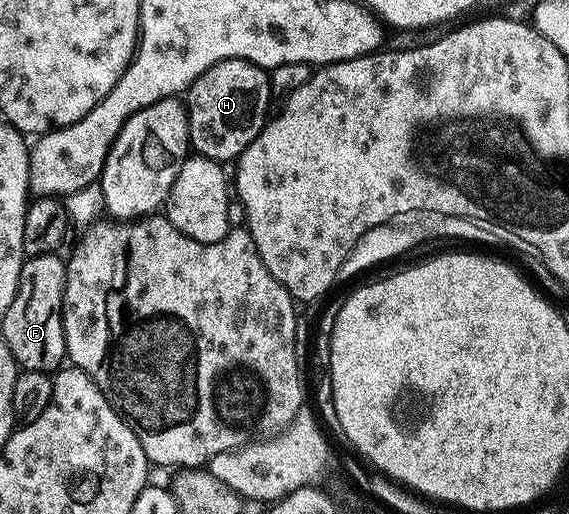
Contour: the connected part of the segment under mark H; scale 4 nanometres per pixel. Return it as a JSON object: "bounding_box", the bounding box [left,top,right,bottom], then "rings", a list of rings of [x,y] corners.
{"bounding_box":[185,59,270,163],"rings":[[[241,59],[222,61],[205,70],[185,94],[190,148],[220,163],[239,158],[269,120],[270,82],[268,70]]]}

